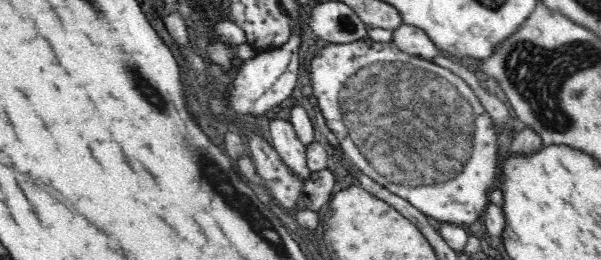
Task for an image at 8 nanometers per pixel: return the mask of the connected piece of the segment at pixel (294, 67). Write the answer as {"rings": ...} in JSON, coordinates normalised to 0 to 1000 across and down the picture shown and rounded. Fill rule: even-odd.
{"rings":[[[489,131],[469,181],[429,208],[421,227],[404,238],[391,273],[393,304],[384,350],[388,369],[384,381],[376,377],[386,419],[394,435],[433,442],[473,381],[479,381],[486,365],[486,350],[493,342],[493,312],[496,312],[498,181],[496,131]]]}

